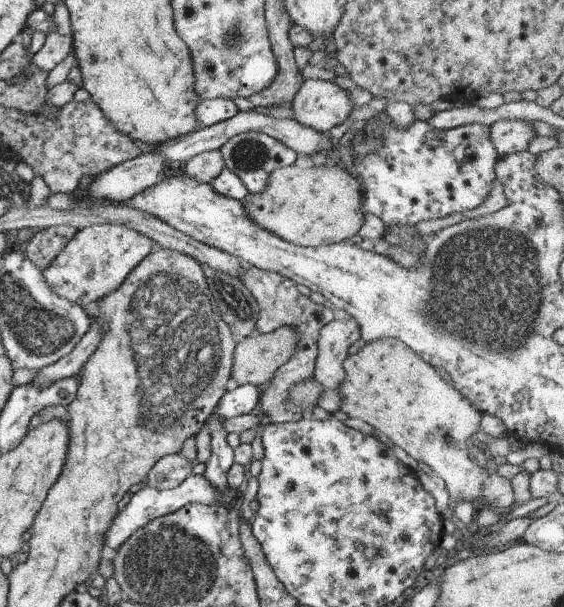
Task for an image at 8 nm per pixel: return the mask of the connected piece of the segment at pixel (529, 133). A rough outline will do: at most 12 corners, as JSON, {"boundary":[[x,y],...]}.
{"boundary":[[496,121],[489,131],[499,157],[526,151],[531,123]]}

